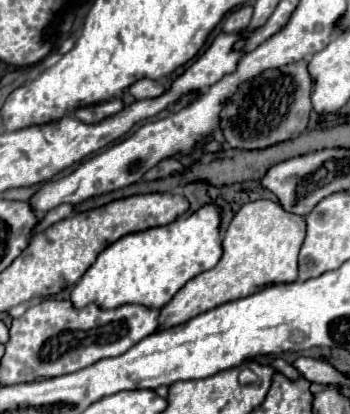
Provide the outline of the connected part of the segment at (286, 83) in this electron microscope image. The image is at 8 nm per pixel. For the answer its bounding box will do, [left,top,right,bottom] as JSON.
[220,62,312,150]

